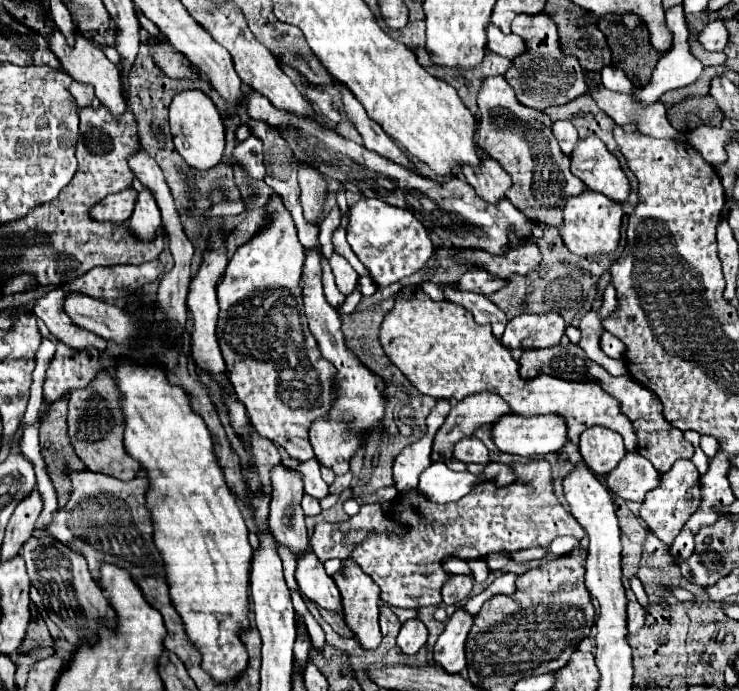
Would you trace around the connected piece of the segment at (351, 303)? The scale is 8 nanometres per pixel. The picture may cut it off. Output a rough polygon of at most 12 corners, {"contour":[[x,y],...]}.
{"contour":[[356,285],[347,296],[339,313],[351,314],[362,298]]}

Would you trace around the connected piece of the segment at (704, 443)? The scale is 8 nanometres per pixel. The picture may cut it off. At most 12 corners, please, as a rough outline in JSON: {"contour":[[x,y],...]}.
{"contour":[[701,437],[699,447],[709,459],[717,455],[715,437]]}

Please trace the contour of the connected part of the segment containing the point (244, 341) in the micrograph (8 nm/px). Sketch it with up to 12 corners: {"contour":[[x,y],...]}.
{"contour":[[281,197],[217,285],[217,341],[255,431],[313,459],[337,395]]}

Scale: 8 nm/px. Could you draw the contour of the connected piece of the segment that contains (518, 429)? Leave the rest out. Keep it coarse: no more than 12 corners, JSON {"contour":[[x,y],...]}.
{"contour":[[503,415],[491,425],[501,453],[535,457],[567,443],[563,417]]}

